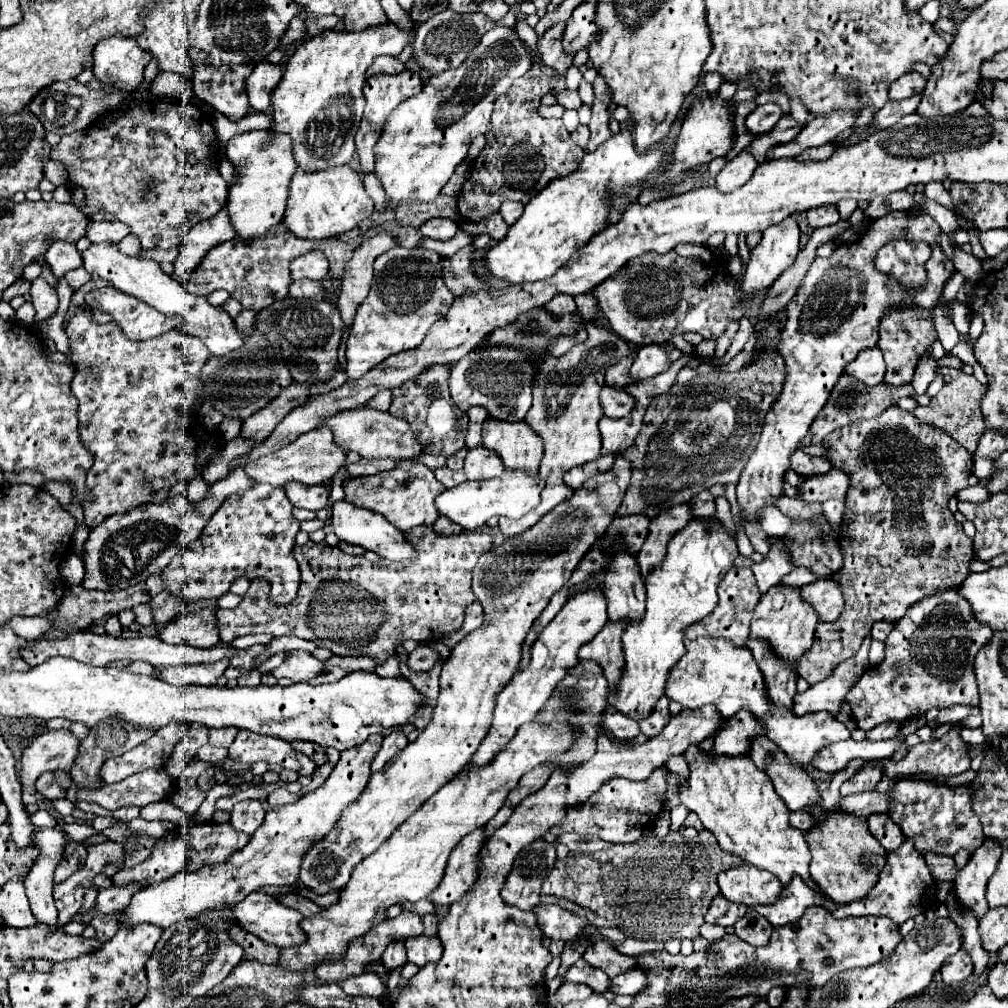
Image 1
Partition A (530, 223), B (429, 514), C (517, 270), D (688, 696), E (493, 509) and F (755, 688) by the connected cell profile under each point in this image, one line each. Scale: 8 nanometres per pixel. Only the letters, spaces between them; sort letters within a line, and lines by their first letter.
A C
B
D F
E

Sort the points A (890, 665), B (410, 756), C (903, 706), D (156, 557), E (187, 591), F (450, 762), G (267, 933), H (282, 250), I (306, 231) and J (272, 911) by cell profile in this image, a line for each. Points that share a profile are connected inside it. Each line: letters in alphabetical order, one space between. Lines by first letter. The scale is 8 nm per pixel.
A C
B F
D
E
G J
H
I

